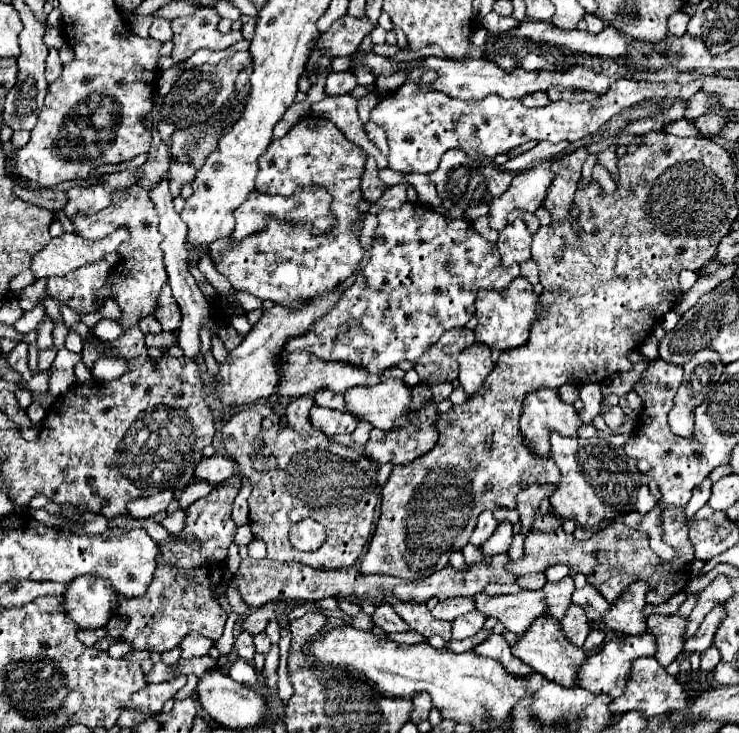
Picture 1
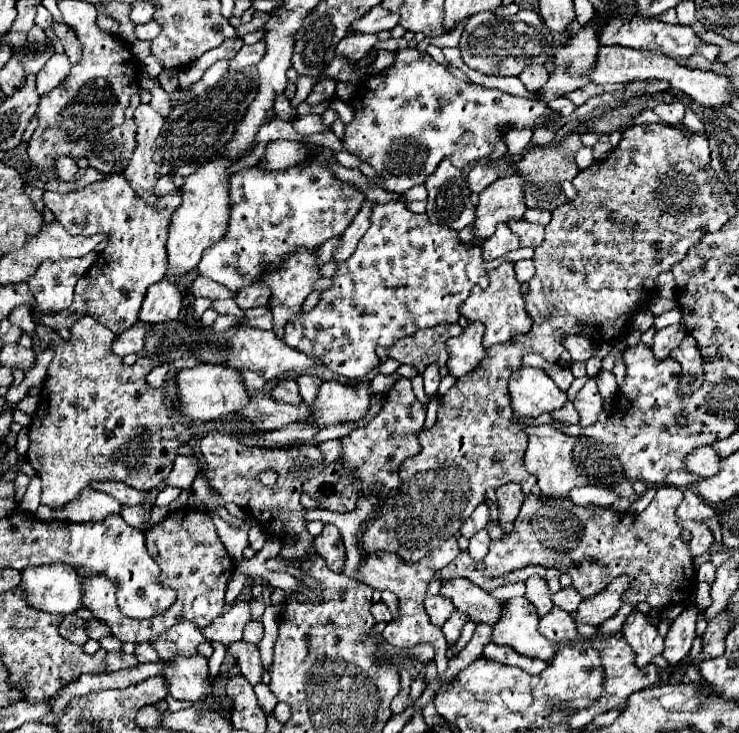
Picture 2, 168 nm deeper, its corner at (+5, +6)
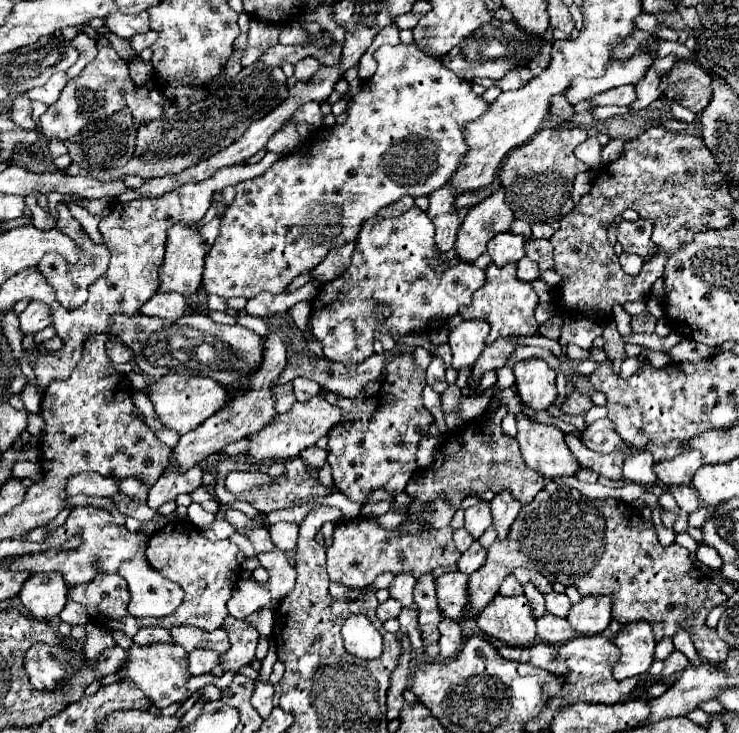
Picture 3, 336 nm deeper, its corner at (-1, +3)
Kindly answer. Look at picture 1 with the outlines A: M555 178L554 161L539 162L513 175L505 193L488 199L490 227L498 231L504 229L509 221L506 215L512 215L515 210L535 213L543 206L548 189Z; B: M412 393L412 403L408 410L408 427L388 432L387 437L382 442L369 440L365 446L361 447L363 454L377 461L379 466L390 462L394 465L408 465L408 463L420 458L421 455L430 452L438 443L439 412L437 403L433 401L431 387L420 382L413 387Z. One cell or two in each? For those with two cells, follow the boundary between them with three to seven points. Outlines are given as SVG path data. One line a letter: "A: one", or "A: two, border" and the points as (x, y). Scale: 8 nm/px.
A: one
B: one

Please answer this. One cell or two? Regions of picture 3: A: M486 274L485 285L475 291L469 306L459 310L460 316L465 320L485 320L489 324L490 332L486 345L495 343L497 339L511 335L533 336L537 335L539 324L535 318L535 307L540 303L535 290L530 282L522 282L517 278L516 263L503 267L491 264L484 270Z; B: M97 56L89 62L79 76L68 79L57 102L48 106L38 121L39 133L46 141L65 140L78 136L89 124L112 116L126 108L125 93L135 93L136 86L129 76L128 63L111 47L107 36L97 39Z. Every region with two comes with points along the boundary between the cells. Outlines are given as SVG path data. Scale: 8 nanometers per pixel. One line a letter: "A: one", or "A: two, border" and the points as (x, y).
A: one
B: one

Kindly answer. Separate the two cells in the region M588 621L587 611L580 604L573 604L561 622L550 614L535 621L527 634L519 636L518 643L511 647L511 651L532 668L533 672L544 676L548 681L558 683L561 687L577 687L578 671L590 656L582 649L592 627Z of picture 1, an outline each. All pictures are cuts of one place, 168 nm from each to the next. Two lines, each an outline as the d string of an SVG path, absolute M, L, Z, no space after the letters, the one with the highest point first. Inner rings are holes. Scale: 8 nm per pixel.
M573 604L568 609L567 615L560 622L564 636L576 647L582 648L590 633L592 625L588 621L587 611L580 604Z
M550 614L534 622L527 634L519 636L519 641L511 647L513 655L526 663L533 672L544 676L548 681L558 683L561 687L577 687L578 671L589 659L590 654L568 641L562 632L560 622Z

